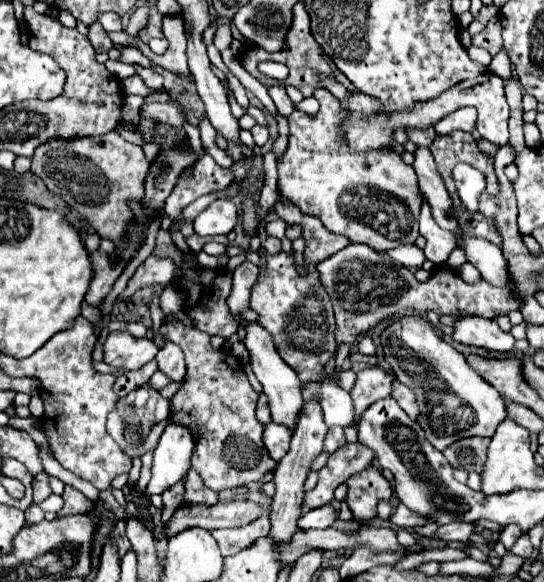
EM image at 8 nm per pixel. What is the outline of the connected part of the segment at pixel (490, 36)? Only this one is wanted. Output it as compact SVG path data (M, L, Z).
M493 18L493 20L487 24L485 32L473 34L473 44L485 48L489 54L495 56L495 54L503 48L503 38L501 38L501 24L499 24L499 18Z

